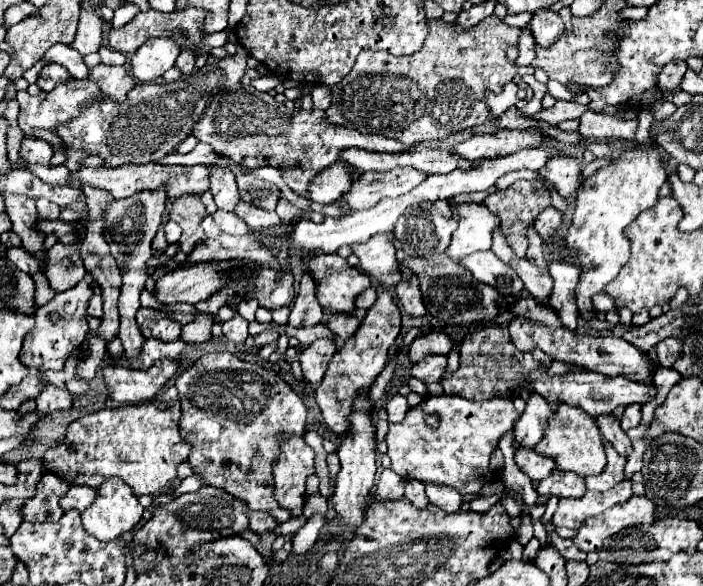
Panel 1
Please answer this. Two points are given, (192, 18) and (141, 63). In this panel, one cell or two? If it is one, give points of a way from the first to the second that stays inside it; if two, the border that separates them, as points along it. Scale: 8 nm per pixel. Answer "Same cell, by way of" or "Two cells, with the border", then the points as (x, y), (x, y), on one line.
Two cells, with the border (129, 58), (148, 39), (158, 37), (171, 37), (185, 50)

